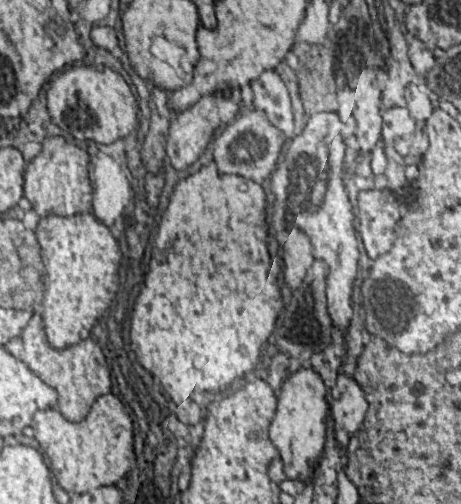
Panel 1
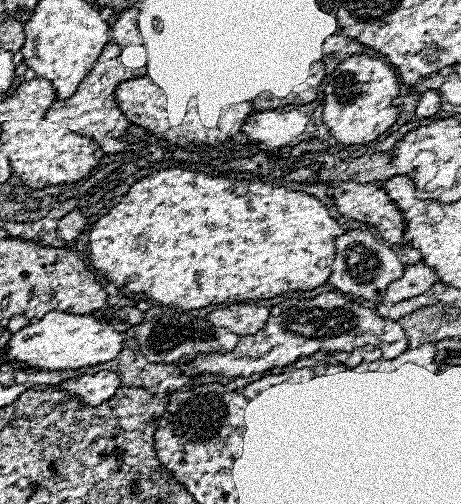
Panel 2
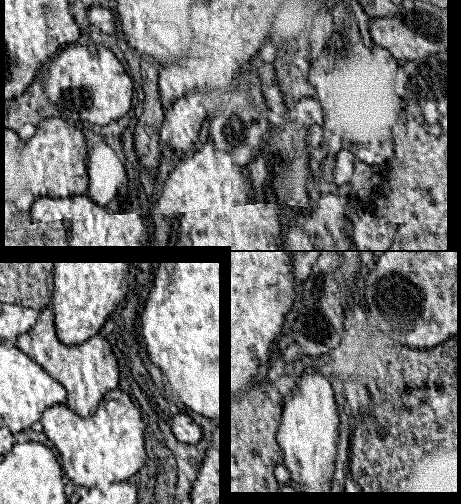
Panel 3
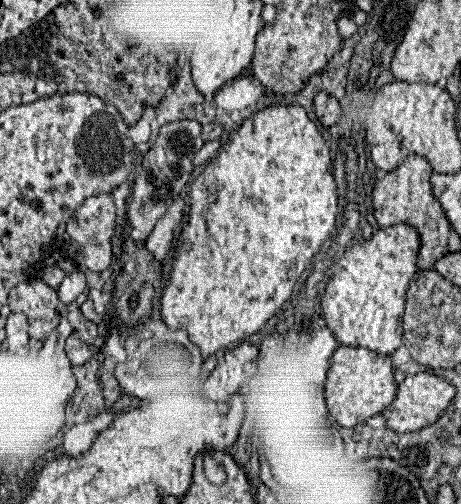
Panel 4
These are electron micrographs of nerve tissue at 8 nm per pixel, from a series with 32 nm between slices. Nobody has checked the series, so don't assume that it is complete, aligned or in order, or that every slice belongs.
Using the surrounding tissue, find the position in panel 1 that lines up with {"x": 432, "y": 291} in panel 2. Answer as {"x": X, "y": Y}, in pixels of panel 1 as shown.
{"x": 285, "y": 80}

